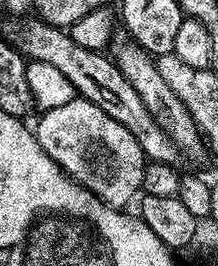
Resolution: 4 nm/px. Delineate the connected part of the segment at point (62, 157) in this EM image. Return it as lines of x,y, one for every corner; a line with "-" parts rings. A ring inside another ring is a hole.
81,98
64,102
64,106
47,108
41,115
38,128
36,127
36,135
44,154
48,154
48,158
52,158
52,162
60,165
77,184
84,185
93,196
99,196
111,208
119,210
125,209
126,203
134,195
137,197
142,192
142,179
148,161
140,150
140,142
136,142
136,138
132,138
132,134
124,126
120,126
116,118
108,118
108,114
100,110
100,106

